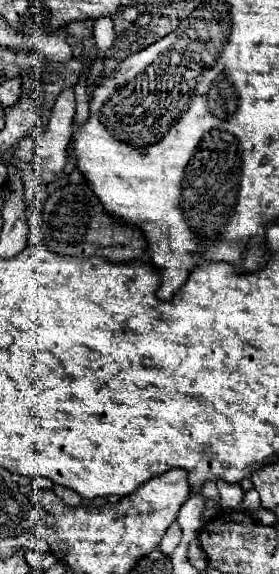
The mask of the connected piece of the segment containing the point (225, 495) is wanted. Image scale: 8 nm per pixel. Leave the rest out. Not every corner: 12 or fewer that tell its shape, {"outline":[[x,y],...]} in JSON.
{"outline":[[216,482],[222,510],[240,510],[244,492],[238,484]]}

